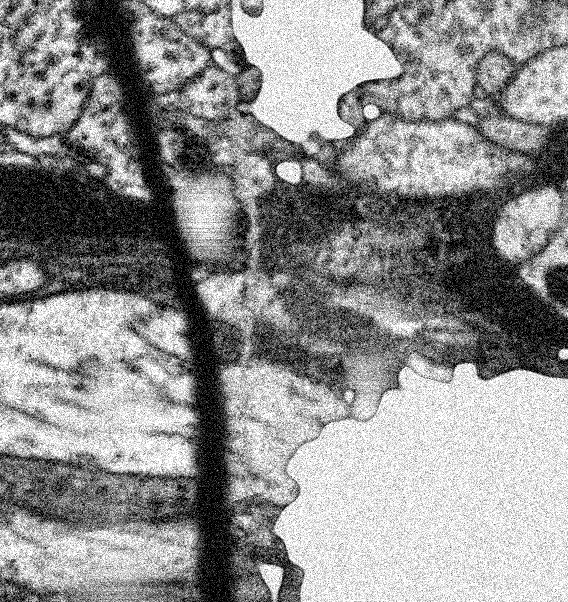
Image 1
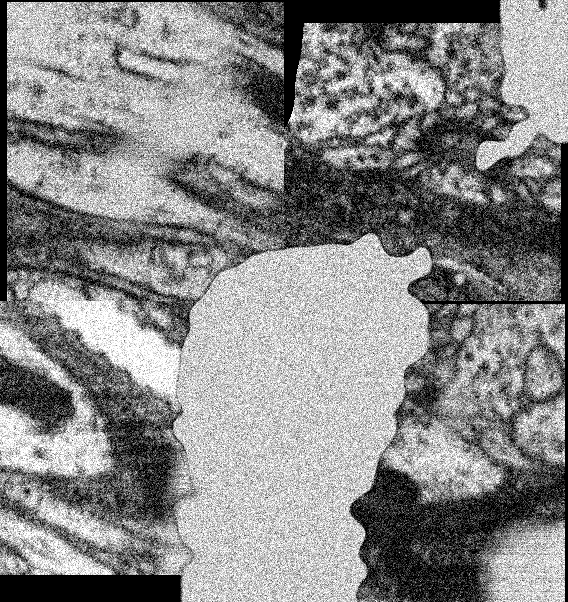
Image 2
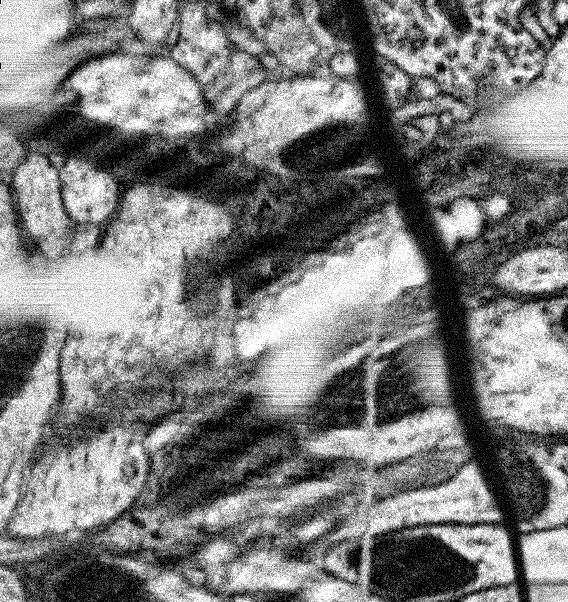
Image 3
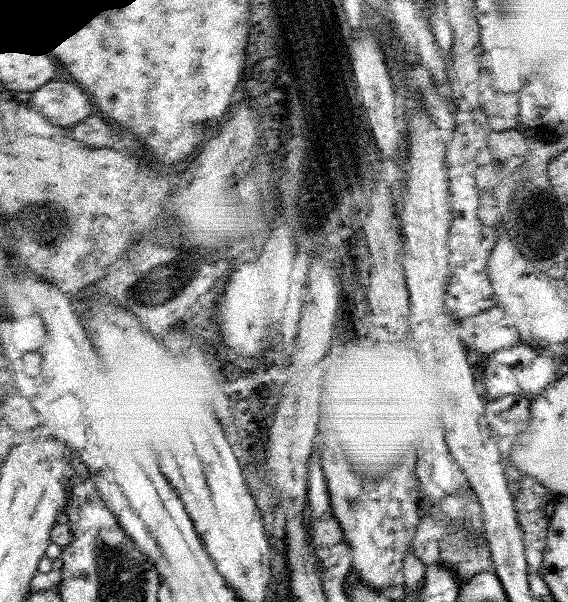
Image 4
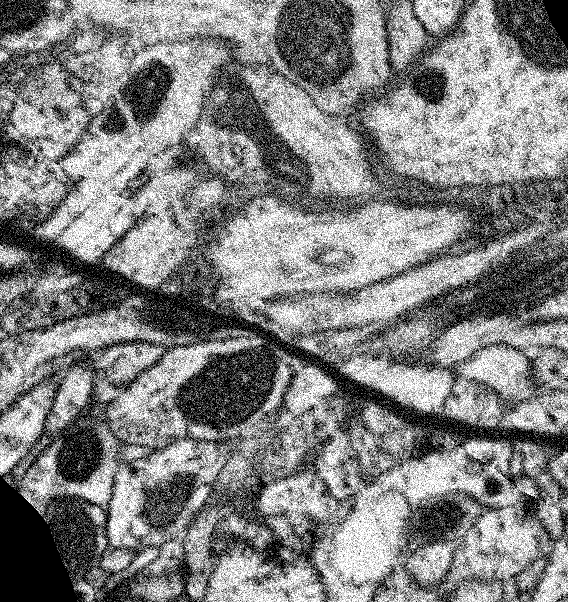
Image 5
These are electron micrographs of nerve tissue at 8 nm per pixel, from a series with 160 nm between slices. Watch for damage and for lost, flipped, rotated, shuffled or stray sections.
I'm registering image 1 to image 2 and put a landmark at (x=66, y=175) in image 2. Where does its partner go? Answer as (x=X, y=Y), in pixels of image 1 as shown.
(x=74, y=500)

